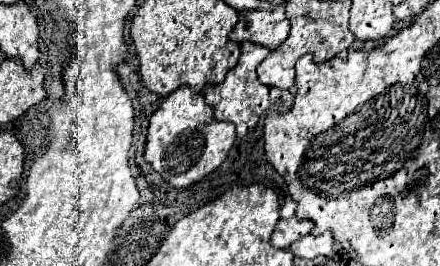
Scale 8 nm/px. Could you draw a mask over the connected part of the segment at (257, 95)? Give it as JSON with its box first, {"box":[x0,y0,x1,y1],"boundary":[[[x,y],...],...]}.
{"box":[203,42,283,138],"boundary":[[[253,42],[241,44],[241,58],[239,58],[237,66],[227,72],[225,82],[219,84],[219,86],[205,86],[205,90],[203,90],[205,102],[213,108],[215,118],[233,122],[235,128],[237,128],[239,138],[247,136],[249,130],[253,130],[253,124],[257,124],[261,120],[261,116],[265,116],[271,110],[281,110],[281,106],[283,106],[283,90],[263,86],[257,78],[256,70],[259,62],[267,54],[269,54],[267,48],[255,46]]]}

